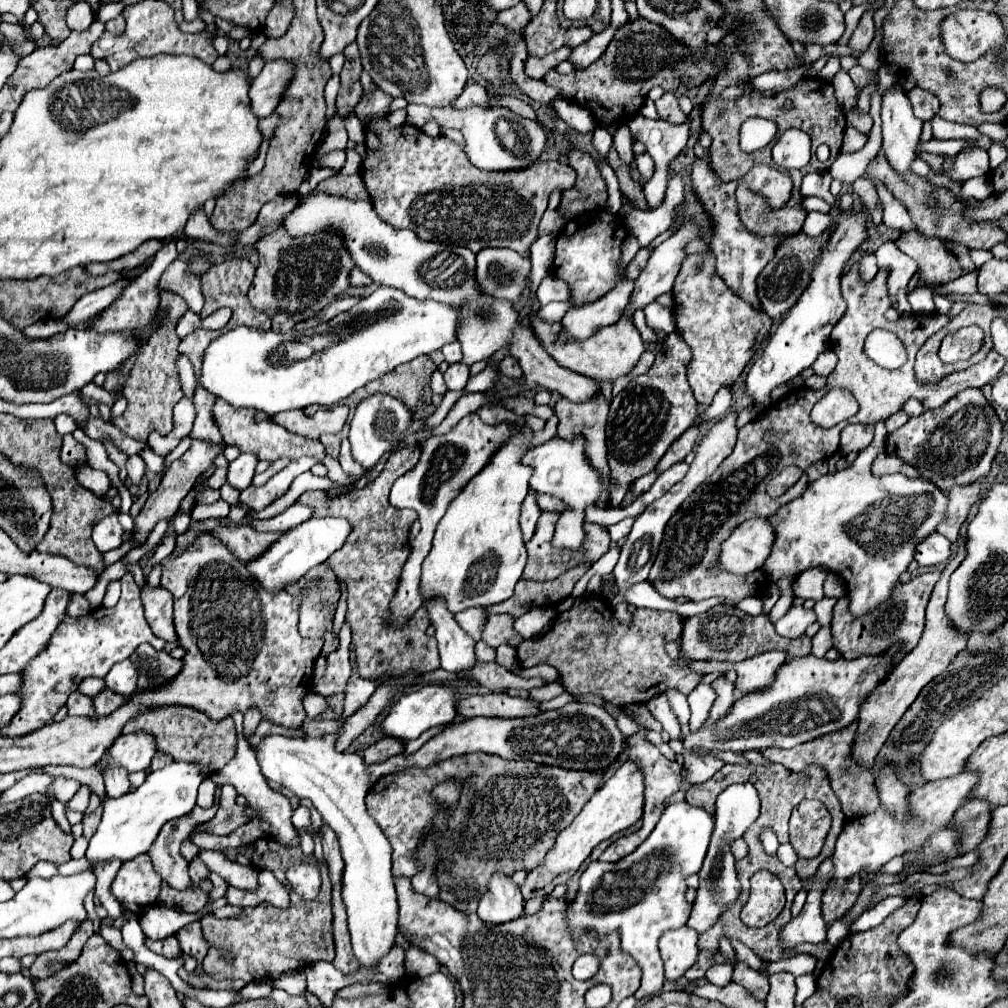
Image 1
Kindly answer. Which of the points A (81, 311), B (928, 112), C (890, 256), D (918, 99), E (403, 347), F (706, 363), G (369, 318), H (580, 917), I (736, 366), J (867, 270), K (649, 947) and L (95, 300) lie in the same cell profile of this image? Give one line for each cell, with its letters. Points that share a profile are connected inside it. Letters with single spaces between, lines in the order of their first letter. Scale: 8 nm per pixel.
A L
B D
C
E G
F I
H K
J

